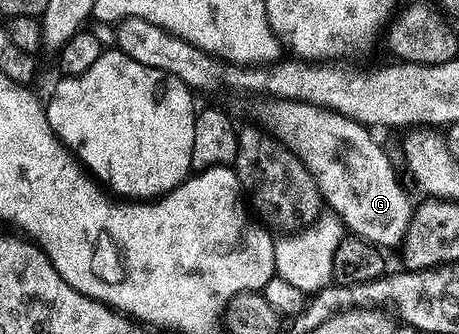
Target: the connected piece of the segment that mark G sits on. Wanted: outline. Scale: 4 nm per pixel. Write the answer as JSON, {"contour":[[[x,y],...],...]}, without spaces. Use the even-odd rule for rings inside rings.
{"contour":[[[255,97],[258,98],[246,109],[254,120],[251,122],[263,133],[281,141],[289,153],[300,159],[317,181],[329,212],[339,217],[353,236],[377,247],[399,246],[406,237],[414,207],[398,181],[389,155],[370,134],[373,132],[331,109],[303,101],[285,101],[282,97]]]}

